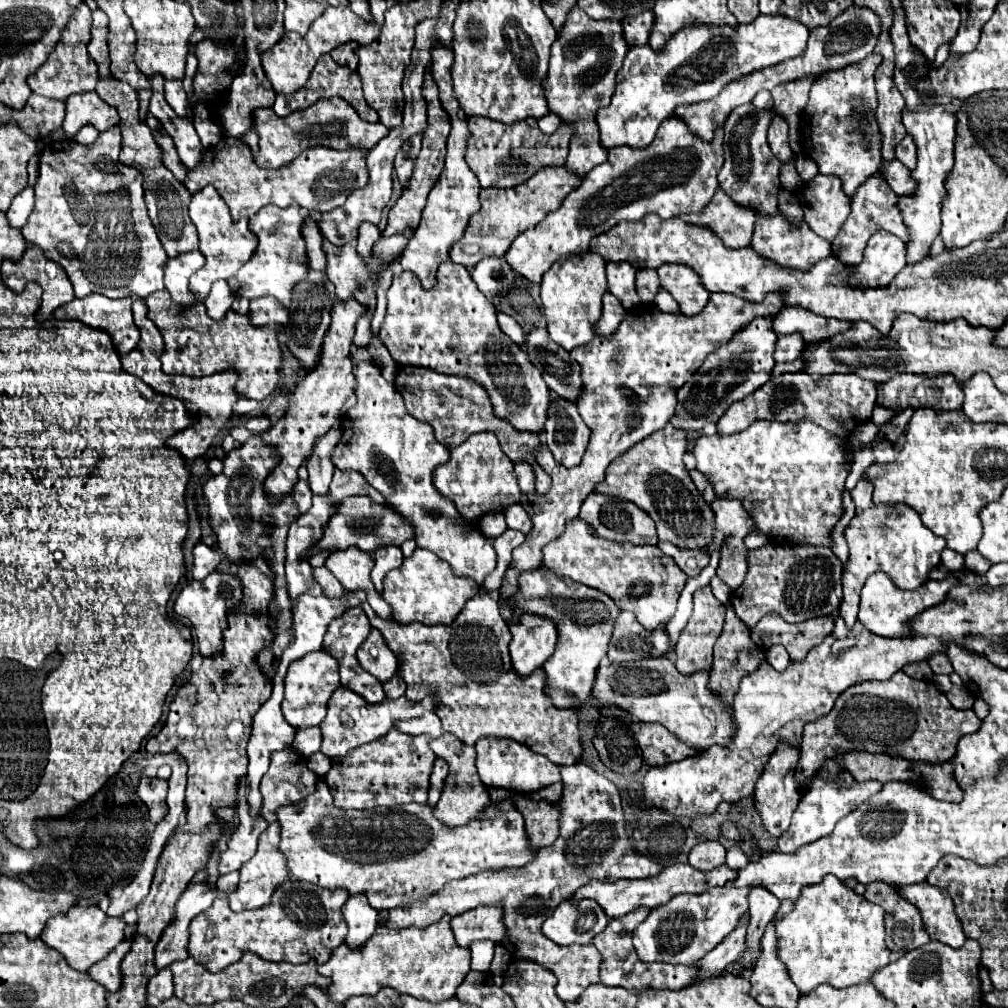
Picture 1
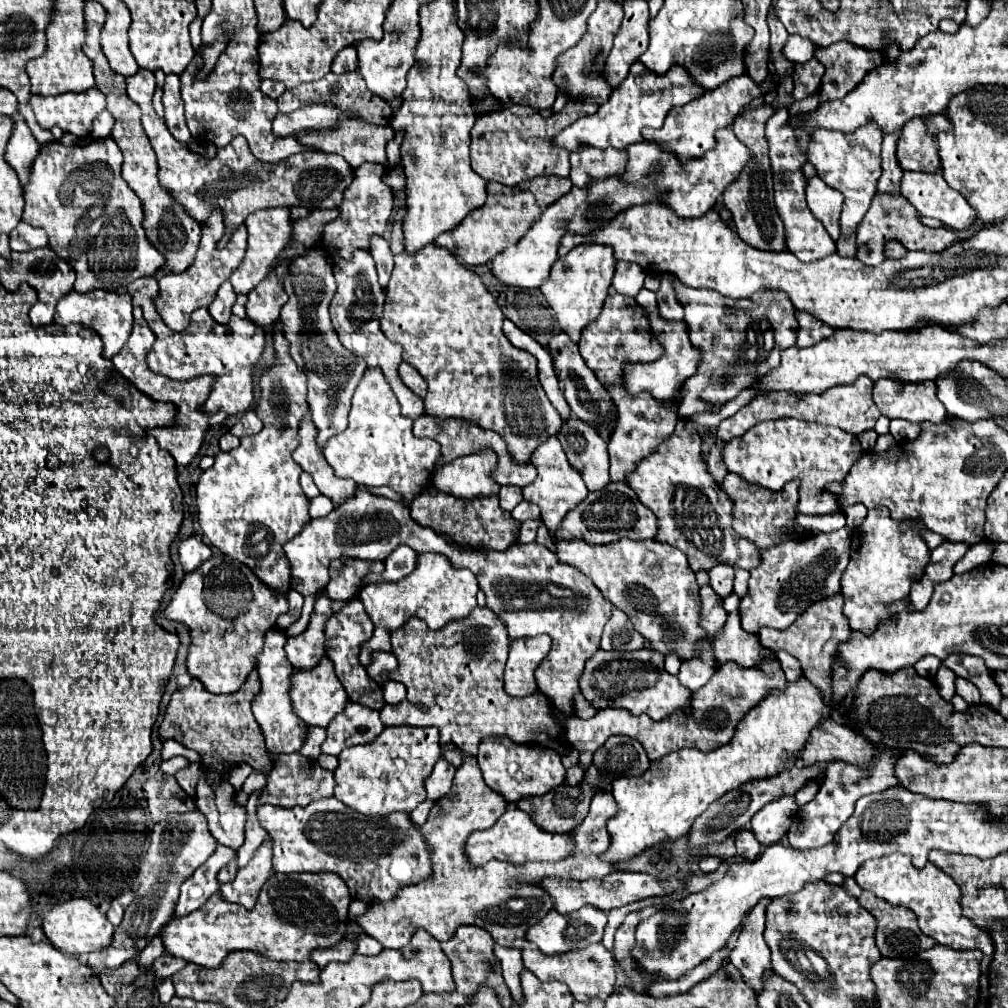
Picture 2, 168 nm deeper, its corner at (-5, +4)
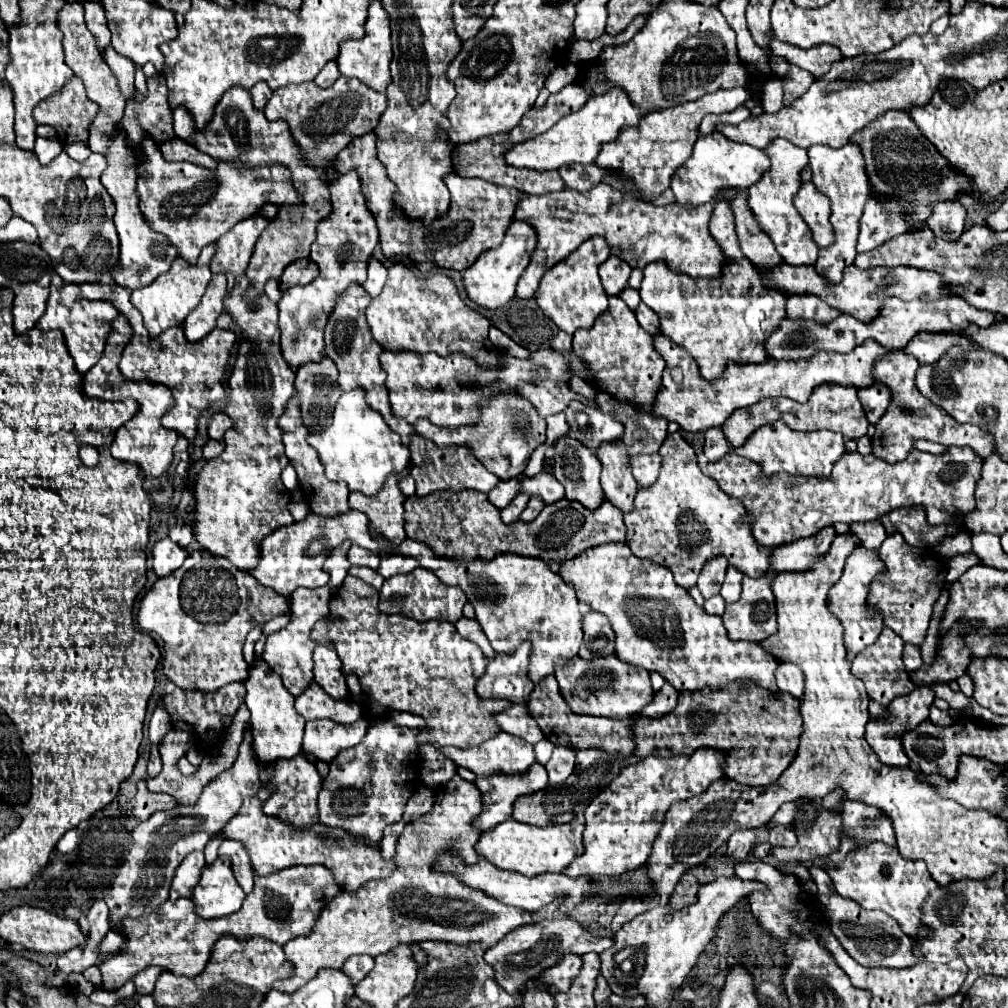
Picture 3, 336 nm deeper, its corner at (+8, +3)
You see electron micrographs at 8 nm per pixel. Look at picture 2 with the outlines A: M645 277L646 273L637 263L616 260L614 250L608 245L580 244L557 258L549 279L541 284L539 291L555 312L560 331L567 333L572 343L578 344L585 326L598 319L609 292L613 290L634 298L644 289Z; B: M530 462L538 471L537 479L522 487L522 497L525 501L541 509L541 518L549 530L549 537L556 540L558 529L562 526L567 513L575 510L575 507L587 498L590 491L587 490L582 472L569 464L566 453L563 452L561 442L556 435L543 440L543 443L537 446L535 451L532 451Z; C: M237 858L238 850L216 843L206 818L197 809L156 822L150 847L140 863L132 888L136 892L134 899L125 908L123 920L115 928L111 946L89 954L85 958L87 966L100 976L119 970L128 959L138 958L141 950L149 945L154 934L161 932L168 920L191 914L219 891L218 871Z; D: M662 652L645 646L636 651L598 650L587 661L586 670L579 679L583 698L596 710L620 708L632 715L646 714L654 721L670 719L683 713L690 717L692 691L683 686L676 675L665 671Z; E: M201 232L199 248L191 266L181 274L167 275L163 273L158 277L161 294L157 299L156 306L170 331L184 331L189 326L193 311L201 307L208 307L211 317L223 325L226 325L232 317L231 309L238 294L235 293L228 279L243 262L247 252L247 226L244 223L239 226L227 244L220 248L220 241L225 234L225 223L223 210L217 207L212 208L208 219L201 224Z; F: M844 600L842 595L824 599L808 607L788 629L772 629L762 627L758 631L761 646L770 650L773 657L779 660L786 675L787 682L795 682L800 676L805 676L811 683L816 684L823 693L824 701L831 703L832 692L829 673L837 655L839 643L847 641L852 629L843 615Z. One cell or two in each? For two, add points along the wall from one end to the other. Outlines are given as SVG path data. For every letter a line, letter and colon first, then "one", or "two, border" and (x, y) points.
A: two, border (617, 260), (611, 277), (612, 289)
B: one
C: two, border (218, 844), (213, 852), (181, 883), (178, 897), (174, 904), (173, 917)
D: one
E: two, border (228, 280), (224, 281), (217, 288), (208, 306)
F: two, border (773, 653), (781, 649), (787, 650), (798, 661), (802, 675)

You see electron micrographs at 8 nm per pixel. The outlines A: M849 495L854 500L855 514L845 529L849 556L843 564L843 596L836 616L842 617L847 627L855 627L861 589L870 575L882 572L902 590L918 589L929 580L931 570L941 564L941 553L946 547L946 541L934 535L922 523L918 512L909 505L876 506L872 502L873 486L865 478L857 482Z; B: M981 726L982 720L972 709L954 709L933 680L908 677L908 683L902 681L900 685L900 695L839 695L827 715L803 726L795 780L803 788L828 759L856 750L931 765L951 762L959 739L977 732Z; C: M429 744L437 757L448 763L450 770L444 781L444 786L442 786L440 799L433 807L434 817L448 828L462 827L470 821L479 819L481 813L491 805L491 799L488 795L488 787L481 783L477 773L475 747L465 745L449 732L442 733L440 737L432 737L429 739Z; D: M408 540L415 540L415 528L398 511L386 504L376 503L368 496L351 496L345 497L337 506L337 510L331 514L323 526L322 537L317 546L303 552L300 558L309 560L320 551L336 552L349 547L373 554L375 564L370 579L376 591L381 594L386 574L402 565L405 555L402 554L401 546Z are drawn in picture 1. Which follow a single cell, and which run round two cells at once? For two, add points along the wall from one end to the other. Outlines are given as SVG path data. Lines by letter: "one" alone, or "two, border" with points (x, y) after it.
A: one
B: one
C: one
D: two, border (400, 546), (393, 543), (379, 546), (373, 553)

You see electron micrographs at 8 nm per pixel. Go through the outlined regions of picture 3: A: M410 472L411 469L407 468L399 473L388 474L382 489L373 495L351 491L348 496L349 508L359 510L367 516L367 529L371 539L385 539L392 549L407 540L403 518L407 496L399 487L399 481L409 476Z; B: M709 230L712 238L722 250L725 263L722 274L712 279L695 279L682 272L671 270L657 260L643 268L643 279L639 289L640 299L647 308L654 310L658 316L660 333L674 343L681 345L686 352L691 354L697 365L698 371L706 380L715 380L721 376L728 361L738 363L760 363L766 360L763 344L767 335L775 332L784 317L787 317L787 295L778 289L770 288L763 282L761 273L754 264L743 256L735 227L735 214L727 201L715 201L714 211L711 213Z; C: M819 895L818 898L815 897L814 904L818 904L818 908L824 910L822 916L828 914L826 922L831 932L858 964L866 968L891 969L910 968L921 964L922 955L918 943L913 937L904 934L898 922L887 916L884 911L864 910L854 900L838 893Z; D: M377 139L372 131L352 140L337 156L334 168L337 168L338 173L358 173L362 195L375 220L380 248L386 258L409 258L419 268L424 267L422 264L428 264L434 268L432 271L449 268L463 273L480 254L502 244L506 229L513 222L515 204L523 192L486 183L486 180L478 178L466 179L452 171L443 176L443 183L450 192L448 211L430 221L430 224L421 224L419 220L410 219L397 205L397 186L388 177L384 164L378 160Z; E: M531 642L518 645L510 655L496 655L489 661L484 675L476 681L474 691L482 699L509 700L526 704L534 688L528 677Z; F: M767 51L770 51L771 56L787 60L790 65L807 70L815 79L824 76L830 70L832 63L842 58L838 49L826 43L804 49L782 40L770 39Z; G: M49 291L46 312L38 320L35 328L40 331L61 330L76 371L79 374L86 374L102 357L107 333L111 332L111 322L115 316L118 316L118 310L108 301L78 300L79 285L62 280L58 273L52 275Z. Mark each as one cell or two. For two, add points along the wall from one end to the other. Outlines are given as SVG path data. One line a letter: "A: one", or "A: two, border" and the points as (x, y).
A: one
B: one
C: one
D: one
E: one
F: one
G: one

